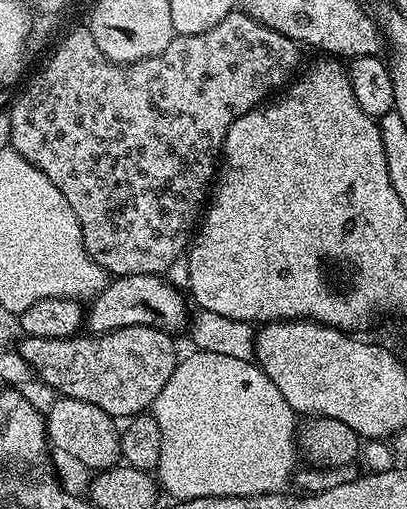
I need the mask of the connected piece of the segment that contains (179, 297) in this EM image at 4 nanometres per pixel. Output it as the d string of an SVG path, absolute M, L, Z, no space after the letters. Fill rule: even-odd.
M121 275L113 278L91 300L86 311L86 327L93 335L105 335L127 327L158 327L177 333L190 319L189 300L177 284L160 275Z

